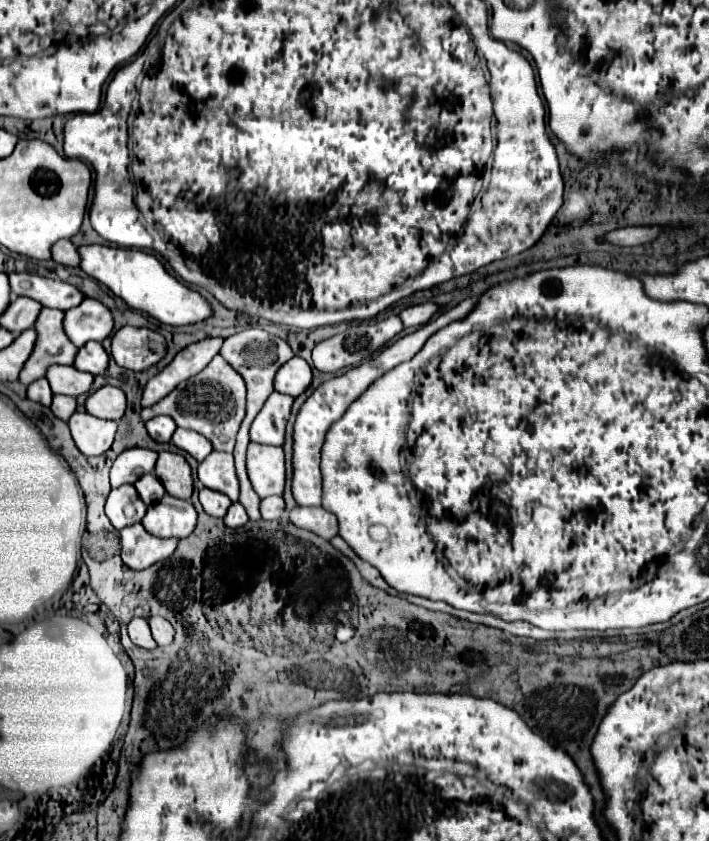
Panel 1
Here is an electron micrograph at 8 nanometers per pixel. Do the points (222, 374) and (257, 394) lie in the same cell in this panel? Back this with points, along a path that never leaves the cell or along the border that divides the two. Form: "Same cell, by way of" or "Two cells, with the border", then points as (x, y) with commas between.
Two cells, with the border (219, 355), (244, 379), (247, 392), (246, 415), (238, 430), (234, 448)

